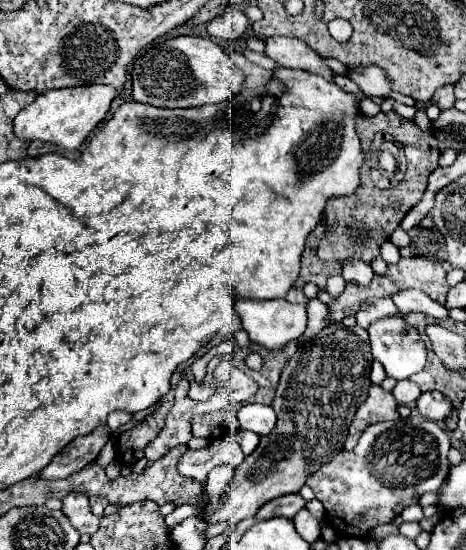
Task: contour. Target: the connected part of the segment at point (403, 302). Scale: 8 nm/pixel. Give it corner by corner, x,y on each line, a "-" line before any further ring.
403,290
403,292
393,296
393,302
399,308
401,316
405,316
409,312
423,312
435,320
447,318
447,308
437,304
425,292
419,292
419,290

